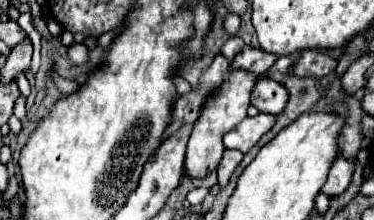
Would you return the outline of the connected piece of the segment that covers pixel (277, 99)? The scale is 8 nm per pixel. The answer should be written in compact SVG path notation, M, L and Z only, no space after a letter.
M261 78L255 82L253 90L251 90L251 104L265 114L281 114L285 104L287 104L287 90L283 88L283 84L269 80L269 78Z

